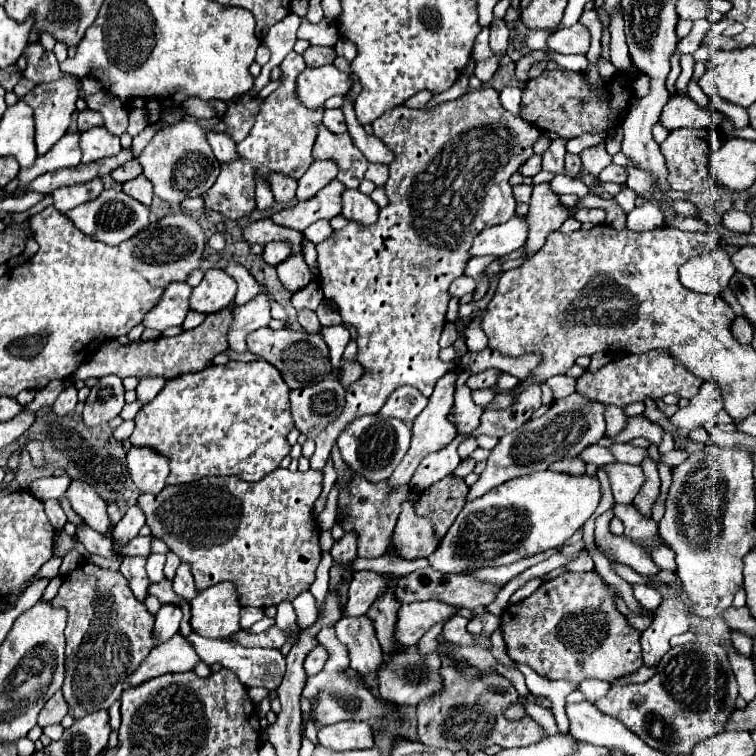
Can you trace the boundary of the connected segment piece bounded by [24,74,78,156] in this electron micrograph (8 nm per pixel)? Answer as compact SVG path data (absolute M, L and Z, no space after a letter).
M62 74L60 80L50 84L38 84L36 92L24 96L34 108L36 120L36 148L38 156L44 156L68 130L72 112L76 110L78 86L72 74Z

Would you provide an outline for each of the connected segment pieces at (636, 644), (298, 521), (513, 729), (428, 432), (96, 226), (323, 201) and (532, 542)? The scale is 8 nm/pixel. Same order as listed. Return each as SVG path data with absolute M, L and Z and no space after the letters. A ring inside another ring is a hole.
M564 572L544 582L532 596L518 604L510 604L502 614L502 634L508 656L520 664L528 664L534 672L550 680L572 680L580 684L586 678L614 680L636 672L642 662L640 632L616 608L618 592L608 586L602 576L592 572ZM562 618L566 626L562 636L570 634L570 644L562 642L558 628Z
M276 468L260 482L244 482L236 476L230 478L202 478L190 484L166 486L160 494L142 494L138 506L146 516L152 536L164 540L180 562L190 564L196 590L202 592L218 582L232 582L236 586L240 606L268 608L280 602L292 602L300 592L308 590L316 578L316 568L322 560L318 546L320 530L312 518L314 502L322 492L322 474L290 472Z
M442 666L442 680L444 692L418 704L418 738L422 744L430 748L446 748L452 752L468 750L474 754L476 750L484 750L492 744L502 748L516 748L536 744L548 736L544 728L530 716L520 720L508 720L504 716L508 706L520 702L516 688L504 676L482 672L478 678L472 678L470 674L460 672L456 666Z
M448 372L446 376L442 376L434 388L434 394L430 398L430 404L422 410L422 414L416 418L414 426L412 426L412 446L410 450L406 452L406 456L402 458L402 464L392 472L390 476L390 486L402 486L402 484L408 484L414 470L418 468L420 460L424 456L428 456L430 452L436 452L436 450L442 450L446 444L452 442L452 438L456 436L456 428L448 422L448 412L454 404L454 384L456 384L456 378L458 378L458 372Z
M104 190L100 198L88 200L88 204L80 204L80 208L72 208L72 212L64 212L64 216L68 216L72 224L76 224L76 228L80 228L80 232L84 232L86 236L92 236L94 240L100 240L110 246L116 246L122 240L128 240L130 236L134 236L138 230L142 230L150 222L148 220L150 210L138 200L118 190Z
M332 180L314 198L310 198L306 202L298 202L290 210L276 212L272 216L272 220L280 226L304 232L316 220L330 220L340 214L342 192L344 192L344 184L340 184L338 180Z
M544 470L508 480L460 510L428 562L430 566L446 566L448 572L462 572L466 568L504 566L550 548L562 548L594 514L600 498L600 484L588 474L572 476Z

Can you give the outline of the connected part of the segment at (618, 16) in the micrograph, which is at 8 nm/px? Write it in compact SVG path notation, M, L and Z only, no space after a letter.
M620 7L611 14L609 30L611 31L610 59L612 64L621 72L634 68L626 44L623 12Z

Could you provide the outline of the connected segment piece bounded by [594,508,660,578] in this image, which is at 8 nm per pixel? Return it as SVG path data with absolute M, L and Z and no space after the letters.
M612 508L598 516L598 520L596 520L596 532L594 532L596 534L596 544L602 546L602 548L606 548L606 550L610 550L610 552L614 552L614 556L618 558L618 562L630 566L632 570L636 570L642 576L650 576L652 578L660 568L652 562L652 558L648 556L648 552L642 546L634 544L632 540L628 540L624 536L610 534L608 524L610 524L612 518L614 518Z

